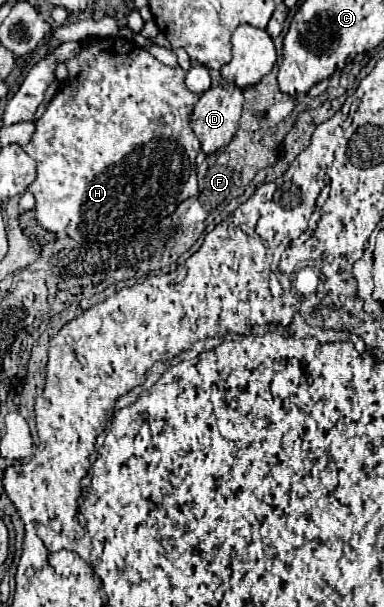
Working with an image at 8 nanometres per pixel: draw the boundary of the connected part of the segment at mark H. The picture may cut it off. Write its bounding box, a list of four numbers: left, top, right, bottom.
[24,38,200,242]

